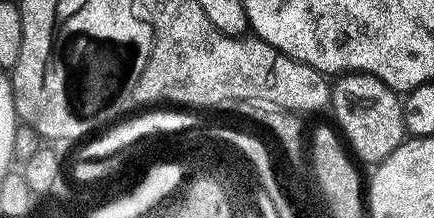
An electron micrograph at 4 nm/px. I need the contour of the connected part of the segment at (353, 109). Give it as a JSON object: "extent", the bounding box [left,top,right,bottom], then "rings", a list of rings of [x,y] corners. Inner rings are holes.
{"extent":[331,72,408,166],"rings":[[[356,72],[336,79],[331,89],[331,108],[335,112],[334,123],[341,129],[346,143],[347,140],[351,143],[356,158],[370,166],[384,164],[408,139],[407,114],[400,93],[377,78]]]}

